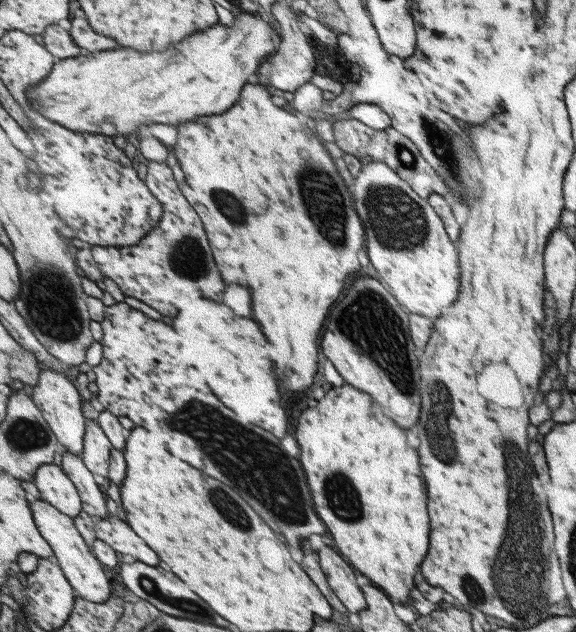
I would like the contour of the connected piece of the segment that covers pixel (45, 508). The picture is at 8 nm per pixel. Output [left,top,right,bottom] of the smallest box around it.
[32,498,113,603]

